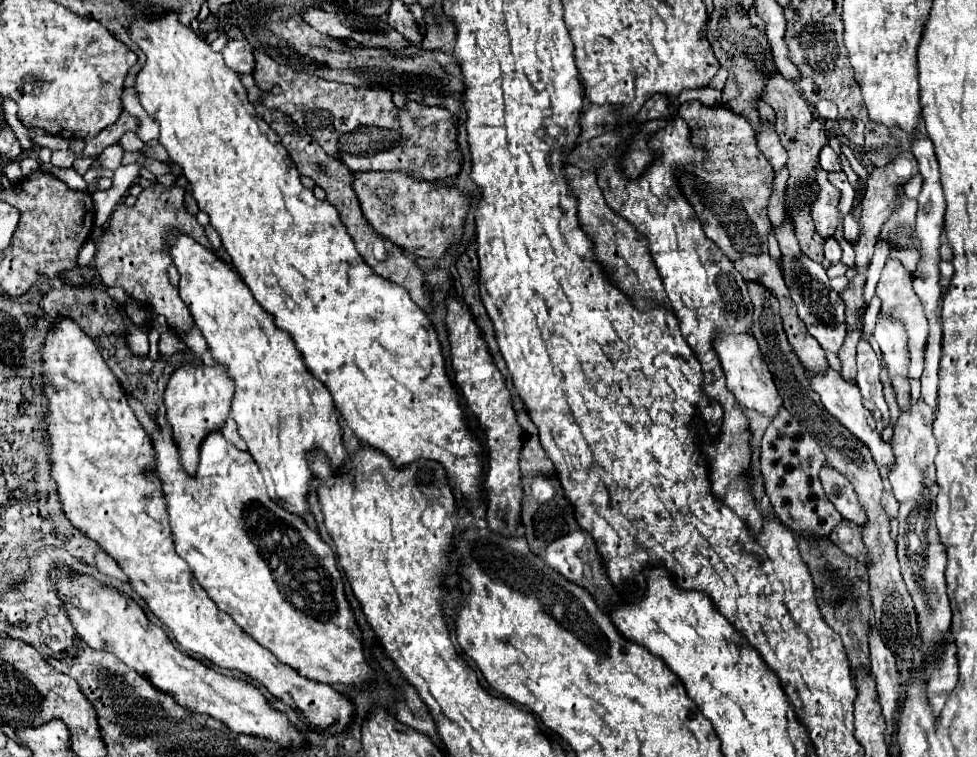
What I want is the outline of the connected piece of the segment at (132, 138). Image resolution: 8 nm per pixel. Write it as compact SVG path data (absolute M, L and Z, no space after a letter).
M130 132L130 134L124 134L124 138L120 140L120 146L124 150L142 150L146 144L134 132Z

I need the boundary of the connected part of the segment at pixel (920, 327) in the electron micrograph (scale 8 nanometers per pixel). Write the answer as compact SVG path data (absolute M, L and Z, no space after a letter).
M890 258L882 270L882 278L878 282L876 294L882 300L882 310L880 314L894 314L894 318L902 318L906 332L908 332L908 346L910 346L910 376L912 378L920 378L922 368L924 368L924 350L926 350L926 338L928 338L928 320L924 316L922 304L918 302L918 296L914 294L912 288L912 274L902 266L900 260Z

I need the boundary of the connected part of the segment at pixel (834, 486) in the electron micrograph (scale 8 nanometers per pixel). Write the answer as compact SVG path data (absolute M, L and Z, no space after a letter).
M822 466L820 482L822 482L824 492L830 498L830 502L834 502L834 506L846 520L850 520L858 526L862 526L862 522L866 522L866 514L862 514L862 508L858 506L858 498L852 490L852 484L838 470L834 470L830 466Z

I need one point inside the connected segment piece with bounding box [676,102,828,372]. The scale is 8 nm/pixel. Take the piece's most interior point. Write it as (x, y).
(729, 192)

